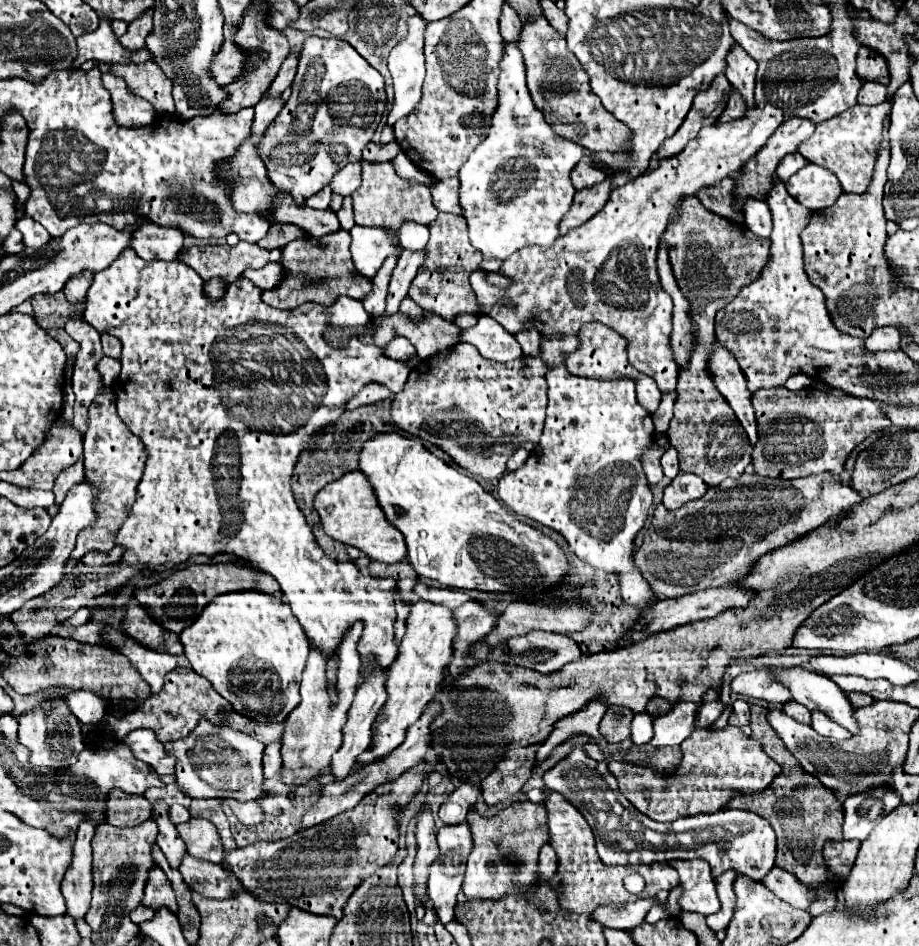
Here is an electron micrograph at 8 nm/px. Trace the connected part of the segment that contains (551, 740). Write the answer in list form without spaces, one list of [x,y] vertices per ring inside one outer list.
[[[592,700],[584,710],[576,712],[576,714],[570,714],[562,720],[556,722],[556,728],[552,730],[552,734],[548,736],[546,742],[540,744],[538,752],[536,752],[536,764],[534,766],[540,766],[556,746],[564,744],[566,740],[570,740],[572,736],[578,736],[578,734],[586,734],[590,738],[600,738],[598,734],[598,724],[602,720],[606,712],[606,706],[602,700]]]

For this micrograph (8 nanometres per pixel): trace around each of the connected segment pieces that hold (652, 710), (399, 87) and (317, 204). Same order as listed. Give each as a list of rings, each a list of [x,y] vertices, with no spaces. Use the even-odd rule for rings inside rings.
[[[654,698],[654,700],[650,700],[650,704],[648,704],[648,714],[652,714],[652,718],[664,716],[664,714],[670,712],[670,708],[672,708],[670,702],[660,700],[660,698]]]
[[[416,14],[408,20],[408,34],[402,38],[390,52],[388,56],[388,70],[394,80],[394,106],[388,114],[388,126],[392,126],[396,120],[408,116],[412,108],[416,108],[420,100],[420,88],[424,81],[424,58],[422,58],[422,48],[424,48],[424,28],[426,22]]]
[[[329,186],[323,188],[317,195],[314,195],[306,200],[309,207],[313,209],[327,209],[332,197],[332,190]]]

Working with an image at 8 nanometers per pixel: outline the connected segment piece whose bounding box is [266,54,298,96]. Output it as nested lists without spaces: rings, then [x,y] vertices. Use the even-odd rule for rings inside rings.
[[[288,54],[266,96],[278,96],[292,84],[292,80],[296,76],[296,64],[298,64],[298,54]]]

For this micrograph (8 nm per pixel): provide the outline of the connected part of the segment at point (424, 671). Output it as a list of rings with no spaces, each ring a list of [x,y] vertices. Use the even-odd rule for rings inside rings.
[[[414,602],[406,626],[408,628],[400,642],[398,658],[388,668],[388,680],[386,680],[388,698],[372,724],[370,748],[356,758],[358,766],[354,768],[354,772],[362,770],[364,766],[372,762],[382,760],[404,742],[406,728],[414,724],[420,718],[422,710],[434,700],[438,684],[444,678],[444,670],[452,658],[452,652],[454,652],[452,640],[456,634],[456,622],[452,620],[452,610],[448,610],[446,606],[430,604],[430,602]]]

